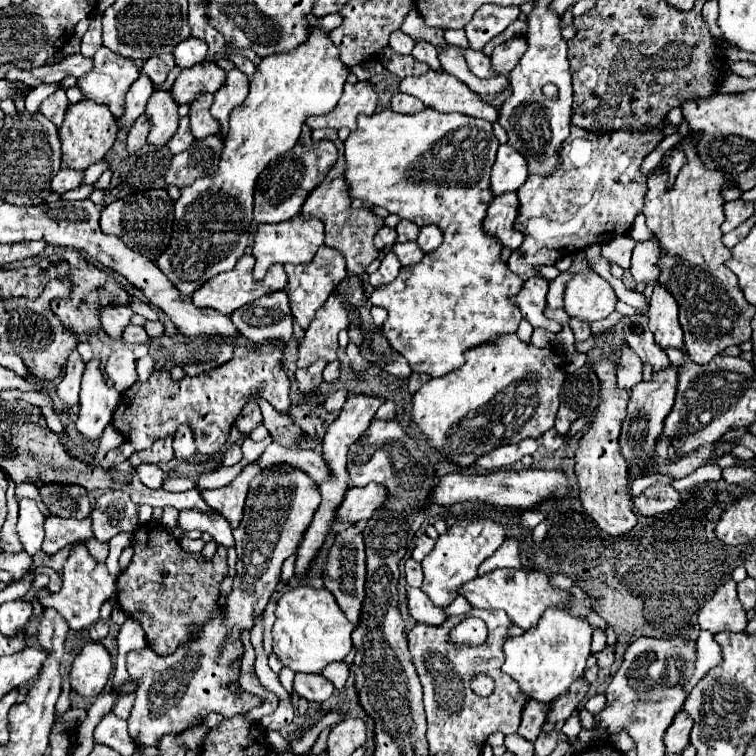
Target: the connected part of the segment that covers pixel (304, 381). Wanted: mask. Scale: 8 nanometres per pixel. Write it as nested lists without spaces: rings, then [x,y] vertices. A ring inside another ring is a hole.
[[[318,359],[314,365],[308,369],[296,369],[296,385],[300,395],[312,395],[318,385],[322,383],[322,369],[326,367],[326,361]]]

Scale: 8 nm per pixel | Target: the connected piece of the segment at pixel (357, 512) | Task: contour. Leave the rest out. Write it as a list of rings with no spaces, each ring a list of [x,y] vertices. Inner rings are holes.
[[[370,483],[366,487],[350,487],[340,509],[336,511],[336,519],[350,523],[368,521],[374,515],[374,511],[384,507],[388,497],[388,489],[378,483]]]

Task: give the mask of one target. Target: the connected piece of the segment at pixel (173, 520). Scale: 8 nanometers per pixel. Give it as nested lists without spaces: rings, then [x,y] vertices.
[[[171,507],[163,508],[163,515],[160,520],[160,523],[164,525],[168,530],[171,530],[176,527],[177,520],[179,516],[179,511]]]

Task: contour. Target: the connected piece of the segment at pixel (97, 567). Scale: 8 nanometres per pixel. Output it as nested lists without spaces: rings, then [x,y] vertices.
[[[76,545],[62,569],[62,589],[58,593],[40,593],[40,603],[44,607],[54,607],[70,625],[70,629],[80,631],[94,625],[100,619],[100,607],[106,599],[116,593],[114,579],[110,577],[104,563],[96,563],[84,545]]]

